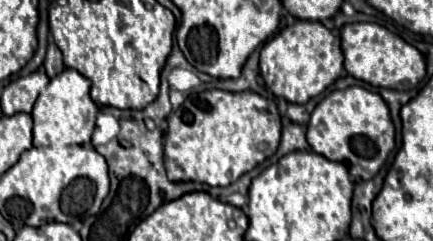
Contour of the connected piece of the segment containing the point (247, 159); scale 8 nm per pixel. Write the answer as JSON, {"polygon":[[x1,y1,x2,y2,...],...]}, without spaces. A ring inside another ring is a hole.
{"polygon":[[203,90,191,94,177,112,167,118,165,170,167,178,197,180,211,186,227,186,259,162,273,156,281,140,281,116,277,104,257,92]]}

